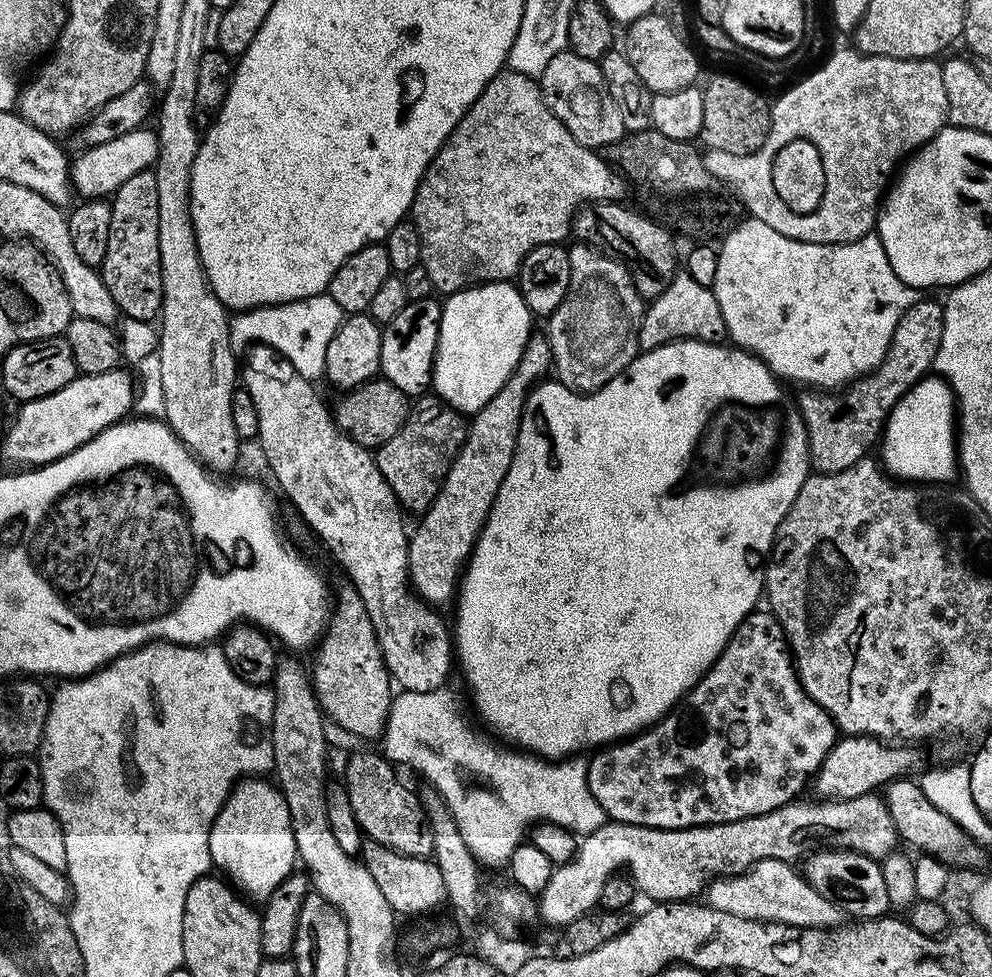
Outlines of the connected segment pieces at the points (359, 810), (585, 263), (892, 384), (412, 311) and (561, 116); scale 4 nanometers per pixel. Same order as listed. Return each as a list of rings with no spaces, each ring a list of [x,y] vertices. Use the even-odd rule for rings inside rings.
[[[356,750],[349,755],[352,757],[344,768],[344,780],[342,780],[343,787],[348,790],[354,818],[358,818],[358,826],[367,839],[382,846],[390,846],[390,850],[398,850],[398,854],[431,857],[432,830],[421,797],[415,796],[396,777],[397,769],[385,760],[379,751],[364,751]]]
[[[583,242],[573,245],[568,248],[570,290],[566,290],[562,306],[558,306],[558,310],[547,317],[546,335],[552,351],[555,379],[566,385],[571,392],[587,394],[598,391],[606,382],[610,382],[610,378],[622,374],[622,370],[626,370],[626,366],[630,366],[632,359],[640,352],[638,330],[642,326],[646,300],[638,294],[627,264],[605,254],[599,247]]]
[[[917,299],[916,304],[910,306],[907,314],[898,322],[886,358],[875,372],[853,380],[839,394],[832,390],[801,391],[804,393],[800,400],[798,396],[798,407],[808,428],[808,454],[811,467],[816,472],[846,470],[865,459],[871,448],[873,451],[894,405],[909,388],[933,371],[938,346],[942,346],[943,329],[943,303],[939,299]]]
[[[435,295],[421,300],[409,300],[406,310],[394,318],[394,322],[383,325],[380,370],[383,379],[389,380],[409,398],[419,398],[432,388],[432,368],[436,365],[436,347],[442,322],[442,304]]]
[[[563,51],[547,63],[545,72],[538,77],[540,92],[544,95],[546,106],[582,142],[582,146],[597,150],[607,149],[610,144],[617,144],[624,135],[622,117],[618,115],[618,106],[606,90],[606,78],[595,60],[587,60],[570,51]]]

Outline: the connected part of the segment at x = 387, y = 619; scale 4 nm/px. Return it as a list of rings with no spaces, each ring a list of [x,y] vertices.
[[[248,372],[243,373],[242,386],[250,394],[250,398],[254,398],[254,407],[258,410],[258,445],[264,451],[264,456],[268,459],[268,468],[272,471],[274,479],[280,483],[282,491],[288,495],[288,500],[304,515],[304,520],[325,540],[326,543],[332,544],[332,552],[340,559],[340,564],[344,567],[347,579],[350,581],[357,594],[362,598],[362,602],[366,606],[366,614],[370,614],[370,622],[376,631],[376,637],[380,643],[381,654],[384,656],[385,666],[391,679],[405,692],[430,692],[438,691],[449,683],[448,675],[451,674],[452,668],[454,672],[454,636],[444,625],[443,620],[434,612],[429,605],[423,600],[417,598],[408,583],[408,542],[409,533],[404,533],[404,520],[401,509],[398,507],[396,495],[390,490],[390,486],[386,482],[386,478],[382,478],[382,474],[376,465],[375,455],[367,448],[361,448],[360,445],[354,443],[347,434],[336,424],[333,413],[324,405],[324,400],[315,392],[313,381],[304,379],[303,376],[295,374],[289,375],[289,380],[279,380],[276,376],[267,376],[264,372]]]

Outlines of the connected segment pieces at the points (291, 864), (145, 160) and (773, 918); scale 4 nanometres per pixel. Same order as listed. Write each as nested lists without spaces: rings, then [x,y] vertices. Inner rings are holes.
[[[245,778],[239,781],[236,787],[228,793],[228,801],[222,806],[218,818],[214,818],[214,826],[210,830],[210,858],[213,865],[217,869],[220,867],[219,871],[233,885],[239,886],[245,897],[253,896],[253,898],[248,898],[253,901],[257,900],[256,902],[267,900],[273,890],[287,876],[292,875],[298,864],[290,812],[277,785],[272,782],[267,784],[266,781],[267,779],[264,778]]]
[[[141,126],[130,134],[110,138],[110,142],[94,144],[83,149],[80,157],[70,164],[72,187],[84,198],[108,198],[116,193],[122,182],[134,178],[134,174],[149,171],[158,158],[158,138],[151,127]]]
[[[763,860],[738,876],[717,878],[706,889],[707,903],[722,912],[747,920],[763,920],[769,924],[789,924],[799,928],[843,925],[846,920],[844,909],[792,868],[795,867],[786,860]]]

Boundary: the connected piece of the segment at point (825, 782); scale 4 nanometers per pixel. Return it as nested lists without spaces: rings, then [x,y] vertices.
[[[845,735],[837,739],[815,774],[814,788],[816,784],[817,797],[825,800],[849,800],[875,793],[892,780],[911,777],[922,768],[920,752],[916,748],[919,747],[877,740],[875,736]]]

